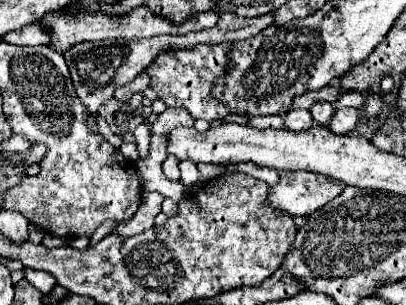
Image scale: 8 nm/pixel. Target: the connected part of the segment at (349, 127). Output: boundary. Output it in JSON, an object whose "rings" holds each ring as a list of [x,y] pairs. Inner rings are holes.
{"rings":[[[340,109],[332,115],[332,121],[328,125],[328,129],[332,133],[352,133],[356,123],[358,123],[358,117],[360,117],[360,111],[358,109]]]}

